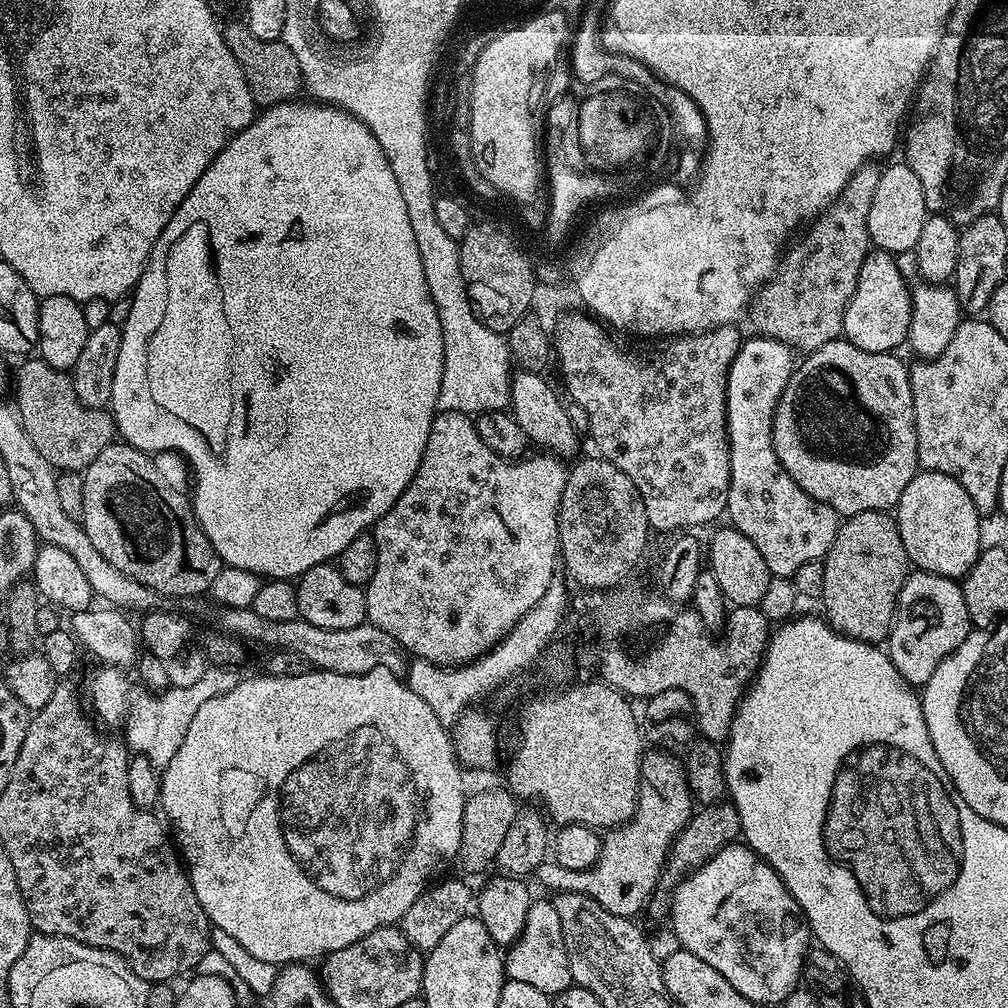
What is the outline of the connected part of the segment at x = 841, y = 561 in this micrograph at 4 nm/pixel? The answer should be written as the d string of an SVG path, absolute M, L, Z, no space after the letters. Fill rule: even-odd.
M862 511L847 517L823 561L820 604L831 627L858 641L875 644L885 641L895 616L897 595L910 571L895 517L882 511Z

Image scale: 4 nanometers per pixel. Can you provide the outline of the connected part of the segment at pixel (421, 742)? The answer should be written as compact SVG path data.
M378 666L361 676L338 674L337 672L321 672L319 670L313 670L308 674L299 675L298 677L261 675L254 677L253 680L248 680L248 678L241 679L240 684L235 686L234 690L222 694L221 697L210 698L208 702L203 703L199 707L198 714L194 716L194 720L190 723L190 728L186 733L186 738L182 741L182 746L179 747L178 752L171 759L168 767L162 771L159 807L161 809L164 808L165 813L163 812L163 815L167 817L170 824L170 819L172 819L173 825L171 824L171 827L174 829L174 840L178 845L179 855L186 865L188 877L194 886L194 894L198 894L198 902L202 902L202 910L206 910L208 923L213 928L226 930L231 937L236 939L250 954L254 954L256 958L277 966L287 966L297 962L312 962L315 956L323 958L329 952L337 952L354 942L358 942L362 938L366 938L366 934L370 934L374 930L395 925L404 917L406 910L410 910L410 906L414 906L414 902L423 894L424 889L433 883L434 878L441 875L439 872L451 860L453 863L460 855L462 816L464 814L464 802L466 799L463 776L465 773L462 771L460 761L456 759L456 748L452 745L452 737L449 729L438 718L438 714L434 714L434 710L430 710L429 704L423 698L418 698L418 694L414 694L414 690L410 690L408 683L401 679L397 673L391 672L389 668Z

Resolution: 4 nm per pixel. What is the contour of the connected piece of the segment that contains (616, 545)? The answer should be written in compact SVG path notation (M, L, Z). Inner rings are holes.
M601 456L580 461L569 469L560 499L559 540L567 575L593 592L619 587L641 558L650 526L645 503L630 478Z

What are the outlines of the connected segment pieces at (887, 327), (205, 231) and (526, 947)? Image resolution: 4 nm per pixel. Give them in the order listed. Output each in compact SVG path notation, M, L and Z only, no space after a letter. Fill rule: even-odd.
M879 250L869 251L862 262L862 270L858 270L858 282L844 315L843 339L849 340L858 350L871 352L892 352L899 344L903 345L908 338L910 318L912 317L912 293L909 281L898 270L896 257L893 253Z
M289 102L289 103L287 103L287 104L273 104L273 105L271 105L271 106L268 106L268 107L265 107L265 108L264 108L264 109L263 109L263 111L261 111L261 112L260 112L260 113L259 113L259 115L257 115L257 117L256 117L256 119L255 119L255 120L252 120L252 121L251 121L251 122L250 122L250 126L246 126L246 127L245 127L245 128L243 128L243 130L241 130L241 131L240 131L240 132L239 132L239 133L238 133L238 135L236 135L236 137L234 137L234 138L233 138L233 140L232 140L232 141L230 141L230 142L229 142L229 144L228 144L228 145L226 145L226 147L225 147L225 148L224 148L224 149L223 149L223 150L221 150L221 152L219 152L219 154L218 154L218 155L217 155L217 156L216 156L216 157L215 157L215 158L214 158L214 162L210 162L210 166L209 166L209 167L208 167L208 168L207 168L207 170L206 170L206 171L205 171L205 172L204 172L204 173L203 173L203 174L202 174L202 178L198 178L198 182L194 182L194 186L193 186L193 187L192 187L192 189L191 189L191 190L190 190L190 194L186 194L186 198L185 198L185 199L184 199L184 200L183 200L183 201L182 201L182 202L181 202L181 204L180 204L180 205L179 205L179 206L178 206L178 210L177 210L177 211L176 211L176 212L175 212L175 214L173 214L173 215L172 215L172 217L171 217L171 218L170 218L170 222L166 222L166 230L162 230L162 234L161 234L161 235L160 235L160 237L159 237L159 238L158 238L158 242L154 242L154 246L153 246L153 247L152 247L152 253L151 253L151 254L150 254L150 258L149 258L149 259L148 259L148 265L147 265L147 266L145 266L145 268L144 268L144 273L143 273L143 274L142 274L142 278L141 278L141 279L140 279L140 281L138 281L138 283L137 283L137 284L136 284L136 287L135 287L135 289L134 289L134 291L133 291L133 292L132 292L132 293L131 293L131 296L130 296L130 297L131 297L131 300L132 300L132 305L131 305L131 306L130 306L130 314L129 314L129 318L127 318L127 320L126 320L126 321L125 321L125 322L124 322L124 324L123 324L123 325L122 325L122 331L123 331L123 334L124 334L124 337L123 337L123 338L122 338L122 350L118 350L118 366L117 366L117 367L116 367L116 369L115 369L115 370L114 370L114 386L113 386L113 387L112 387L112 402L111 402L111 405L110 405L110 411L111 411L111 414L112 414L112 419L113 419L113 420L115 420L115 422L116 422L116 430L117 430L117 433L119 433L119 435L120 435L120 436L121 436L121 437L122 437L122 440L123 440L123 443L126 443L126 444L133 444L133 446L135 446L135 448L137 448L137 449L138 449L138 450L142 450L142 451L143 451L143 452L147 452L147 453L149 453L149 454L157 454L157 453L156 453L156 452L181 452L181 454L182 454L182 455L184 455L184 456L185 456L185 458L186 458L186 459L188 459L188 460L189 460L189 462L190 462L190 463L192 463L192 472L193 472L193 474L194 474L194 475L196 475L196 493L194 493L194 494L193 494L193 493L191 493L191 496L190 496L190 499L191 499L191 501L192 501L192 508L193 508L193 509L194 509L194 510L195 510L195 511L196 511L196 517L197 517L197 518L198 518L198 522L199 522L199 523L200 523L200 525L201 525L201 526L202 526L202 530L203 530L203 531L204 531L204 533L205 533L205 534L206 534L206 538L210 538L210 542L211 542L211 543L212 543L212 545L213 545L213 546L214 546L214 550L215 550L215 551L216 551L216 552L217 552L217 554L218 554L218 555L220 555L220 558L221 558L221 561L223 561L223 563L224 563L224 564L225 564L225 565L227 565L227 567L230 567L230 568L237 568L237 569L238 569L238 570L250 570L250 571L251 571L251 572L253 572L253 573L254 573L254 574L258 574L258 575L259 575L259 576L261 576L261 577L262 577L262 578L267 578L267 579L268 579L268 580L290 580L290 581L295 581L295 580L296 580L296 579L297 579L297 578L299 578L299 577L300 577L300 575L301 575L301 574L302 574L302 573L304 573L304 572L305 572L305 571L306 571L306 570L310 570L310 569L311 569L311 568L313 568L313 567L314 567L314 566L318 566L318 565L319 565L319 564L327 564L327 563L329 563L329 562L332 562L332 561L335 561L335 560L336 560L336 559L337 559L337 558L339 558L339 556L340 556L340 555L341 555L341 554L342 554L342 550L346 550L346 546L350 546L350 542L354 542L354 538L358 538L358 537L359 537L359 536L363 536L363 535L365 535L365 533L367 533L367 532L368 532L368 531L369 531L369 529L371 529L371 528L372 528L372 527L373 527L373 526L374 526L374 525L376 525L376 524L377 524L377 523L378 523L378 522L379 522L379 520L381 520L381 519L382 519L382 517L383 517L383 516L384 516L384 515L385 515L385 514L386 514L386 513L387 513L387 512L388 512L388 511L389 511L389 510L390 510L390 506L394 506L394 502L398 502L398 498L399 498L399 497L400 497L400 496L401 496L401 494L403 494L403 492L404 492L404 491L405 491L405 490L406 490L406 486L407 486L407 485L408 485L408 484L409 484L409 482L410 482L410 481L412 481L412 479L413 479L413 478L414 478L414 474L415 474L415 473L416 473L416 471L417 471L417 470L418 470L418 462L422 462L422 450L426 450L426 438L430 438L430 426L431 426L431 425L432 425L432 419L433 419L433 418L435 418L435 417L436 417L436 414L437 414L437 411L438 411L438 409L437 409L437 406L436 406L436 403L437 403L437 402L438 402L438 390L439 390L439 389L440 389L440 387L441 387L441 386L442 386L442 374L443 374L443 373L444 373L444 339L443 339L443 338L442 338L442 322L438 322L438 310L437 310L437 309L436 309L436 307L435 307L435 306L434 306L434 302L433 302L433 301L432 301L432 299L431 299L431 298L430 298L430 290L429 290L429 289L428 289L428 287L427 287L427 286L426 286L426 270L422 270L422 254L418 254L418 242L414 242L414 230L413 230L413 229L412 229L412 228L411 228L411 226L410 226L410 218L409 218L409 216L407 216L407 215L406 215L406 201L405 201L405 200L404 200L404 199L402 199L402 190L398 190L398 182L397 182L397 181L396 181L396 179L394 179L394 170L390 170L390 162L389 162L389 161L388 161L388 159L387 159L387 158L386 158L386 154L382 154L382 146L378 146L378 138L374 138L374 134L373 134L373 133L372 133L372 131L371 131L371 130L370 130L370 129L369 129L369 128L368 128L368 127L367 127L367 126L366 126L366 125L364 125L364 123L363 123L363 122L361 122L361 120L359 120L359 118L357 118L357 117L356 117L356 116L351 116L351 115L350 115L350 113L349 113L349 112L344 112L344 111L342 111L342 109L341 109L341 108L338 108L338 107L336 107L336 105L334 105L334 104L322 104L322 103L319 103L319 102L308 102L308 103L312 103L312 104L300 104L300 103L301 103L301 102Z
M533 899L530 914L526 914L526 922L522 926L522 934L507 949L504 956L504 971L507 979L526 982L534 986L534 990L542 990L542 994L553 998L559 992L573 987L570 958L566 954L566 942L562 942L562 922L551 899Z

